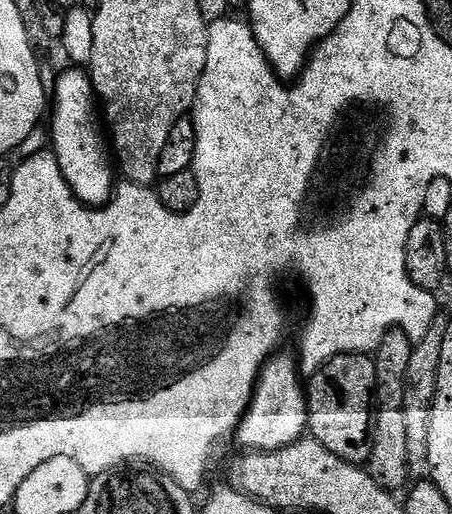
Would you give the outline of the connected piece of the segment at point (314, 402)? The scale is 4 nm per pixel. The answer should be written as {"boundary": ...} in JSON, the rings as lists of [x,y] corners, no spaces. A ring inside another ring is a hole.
{"boundary":[[[339,353],[310,374],[305,385],[307,427],[325,451],[333,451],[351,465],[366,466],[373,451],[373,430],[377,398],[377,367],[374,356],[366,353]]]}

